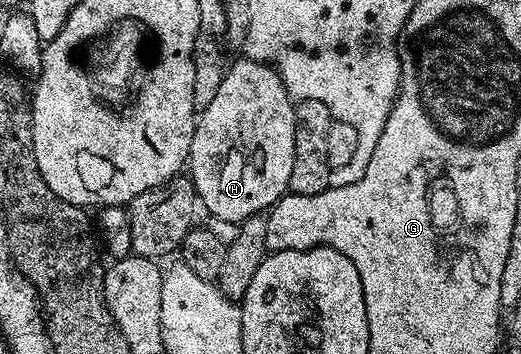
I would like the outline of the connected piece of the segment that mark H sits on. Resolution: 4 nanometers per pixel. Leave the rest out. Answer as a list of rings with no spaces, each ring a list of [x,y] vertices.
[[[247,56],[241,57],[241,62],[236,62],[227,67],[224,72],[222,85],[218,87],[218,93],[215,94],[214,100],[210,100],[210,105],[204,110],[199,111],[196,119],[196,131],[192,137],[190,144],[190,152],[188,153],[187,169],[190,171],[190,177],[194,188],[196,189],[196,197],[199,205],[209,210],[209,215],[218,220],[226,220],[227,222],[242,223],[250,216],[255,214],[263,214],[271,210],[279,198],[283,198],[289,193],[288,185],[290,184],[290,171],[294,169],[294,136],[296,135],[296,108],[292,98],[286,92],[283,80],[274,66],[269,66],[267,62],[255,62],[253,58]]]

